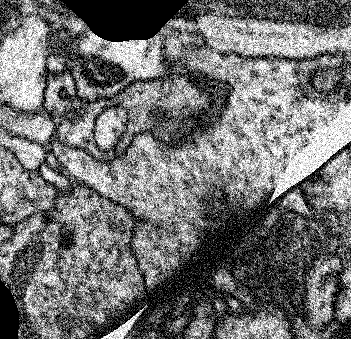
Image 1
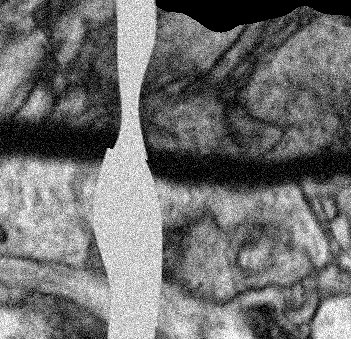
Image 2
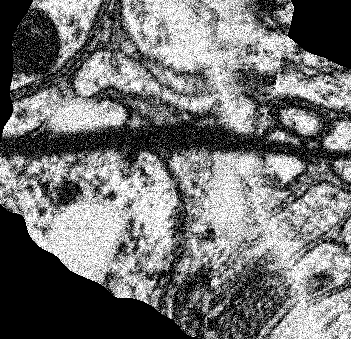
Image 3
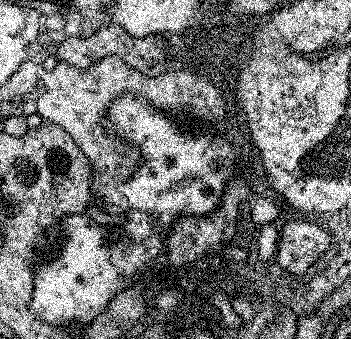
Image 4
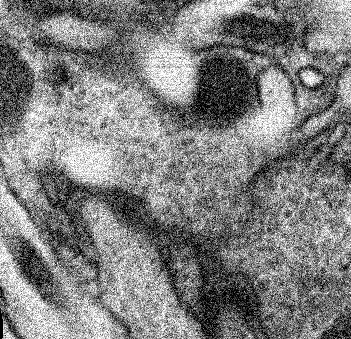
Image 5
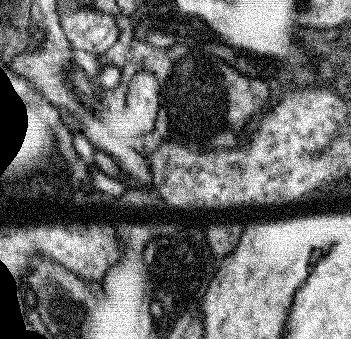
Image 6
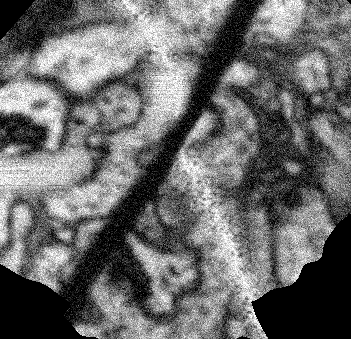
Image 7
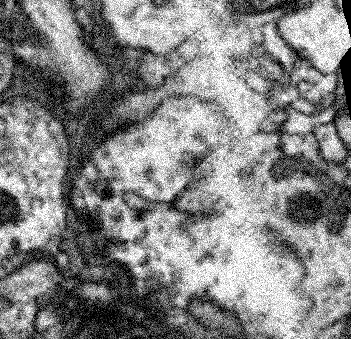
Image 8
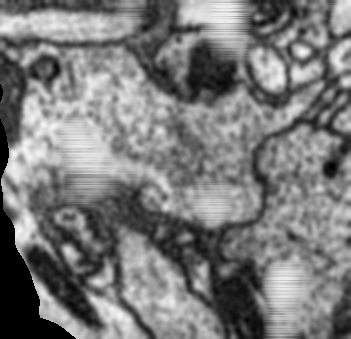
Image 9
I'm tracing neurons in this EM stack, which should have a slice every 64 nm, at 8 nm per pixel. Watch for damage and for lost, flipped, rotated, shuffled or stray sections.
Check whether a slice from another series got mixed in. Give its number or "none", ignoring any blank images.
3

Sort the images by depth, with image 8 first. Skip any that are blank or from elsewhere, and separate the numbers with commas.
8, 4, 7, 2, 1, 9, 5, 6

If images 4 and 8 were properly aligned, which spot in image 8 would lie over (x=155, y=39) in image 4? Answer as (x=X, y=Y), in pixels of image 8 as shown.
(x=141, y=55)

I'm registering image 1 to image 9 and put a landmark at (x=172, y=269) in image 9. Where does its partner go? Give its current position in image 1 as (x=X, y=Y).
(x=238, y=315)

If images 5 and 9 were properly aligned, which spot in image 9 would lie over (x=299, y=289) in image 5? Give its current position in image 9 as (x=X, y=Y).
(x=307, y=263)

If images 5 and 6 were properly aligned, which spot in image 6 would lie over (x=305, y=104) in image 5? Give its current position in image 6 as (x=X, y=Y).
(x=111, y=110)

